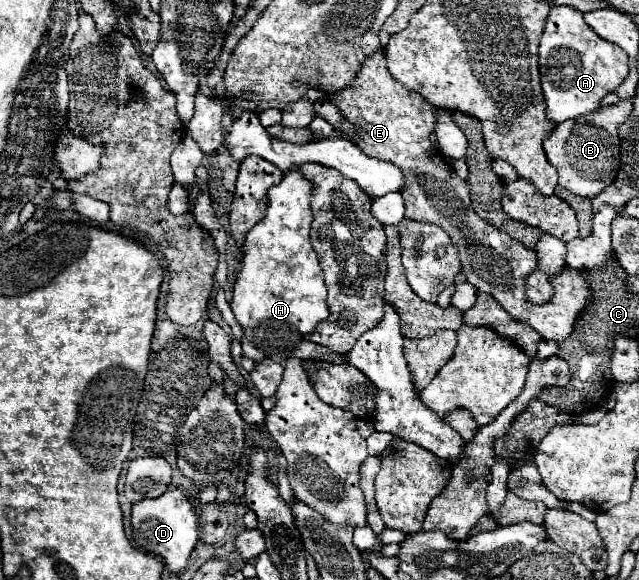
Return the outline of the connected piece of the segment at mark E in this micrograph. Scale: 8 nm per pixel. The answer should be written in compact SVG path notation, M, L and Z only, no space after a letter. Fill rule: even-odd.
M375 53L369 57L357 73L357 81L341 93L329 95L329 99L353 121L359 141L353 141L369 157L389 161L405 173L405 189L401 191L405 199L407 219L439 225L459 251L459 261L463 275L479 291L493 295L503 309L517 321L533 327L543 339L565 341L573 333L577 317L595 301L593 289L589 285L587 273L577 269L565 269L553 281L555 293L553 301L545 305L529 305L525 301L525 277L537 265L535 251L525 249L521 243L513 241L505 231L485 223L471 207L469 185L465 179L457 177L451 167L447 167L443 154L430 142L431 133L437 127L437 107L433 107L423 95L405 89L401 83L393 81L385 67L385 55Z

